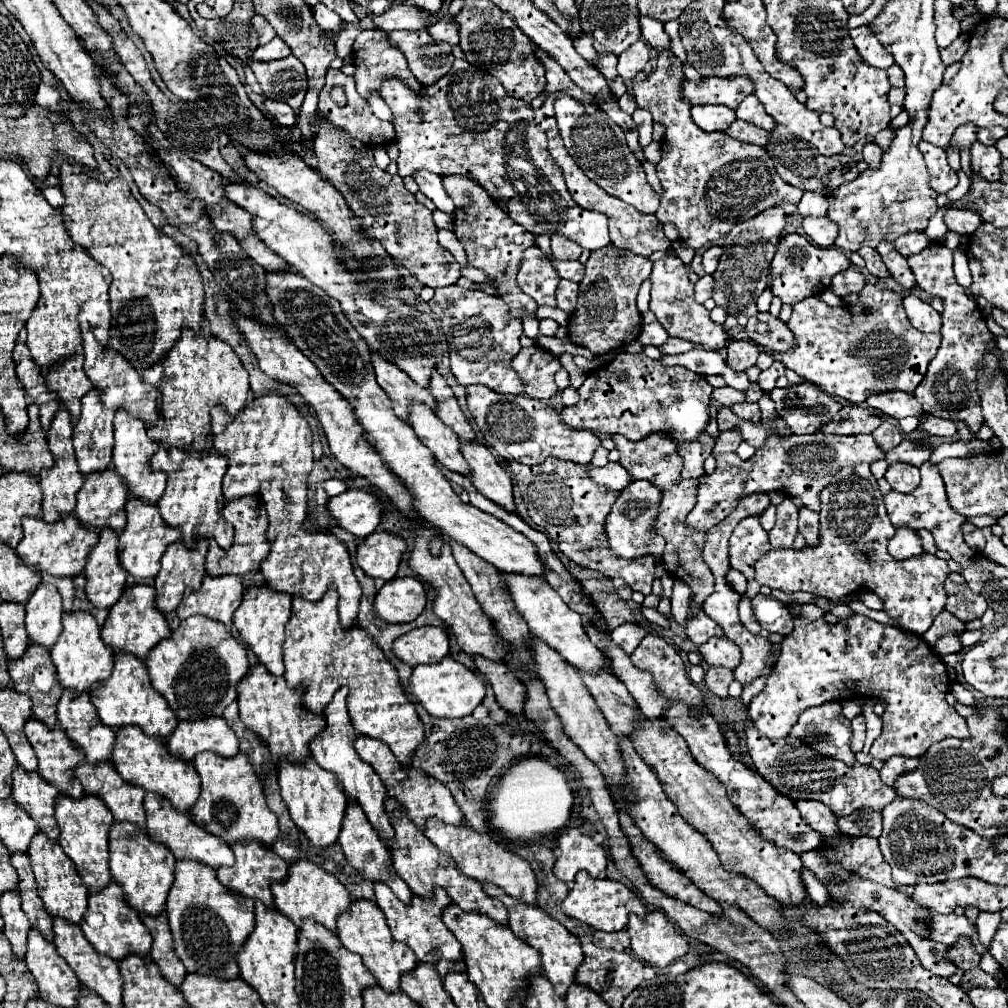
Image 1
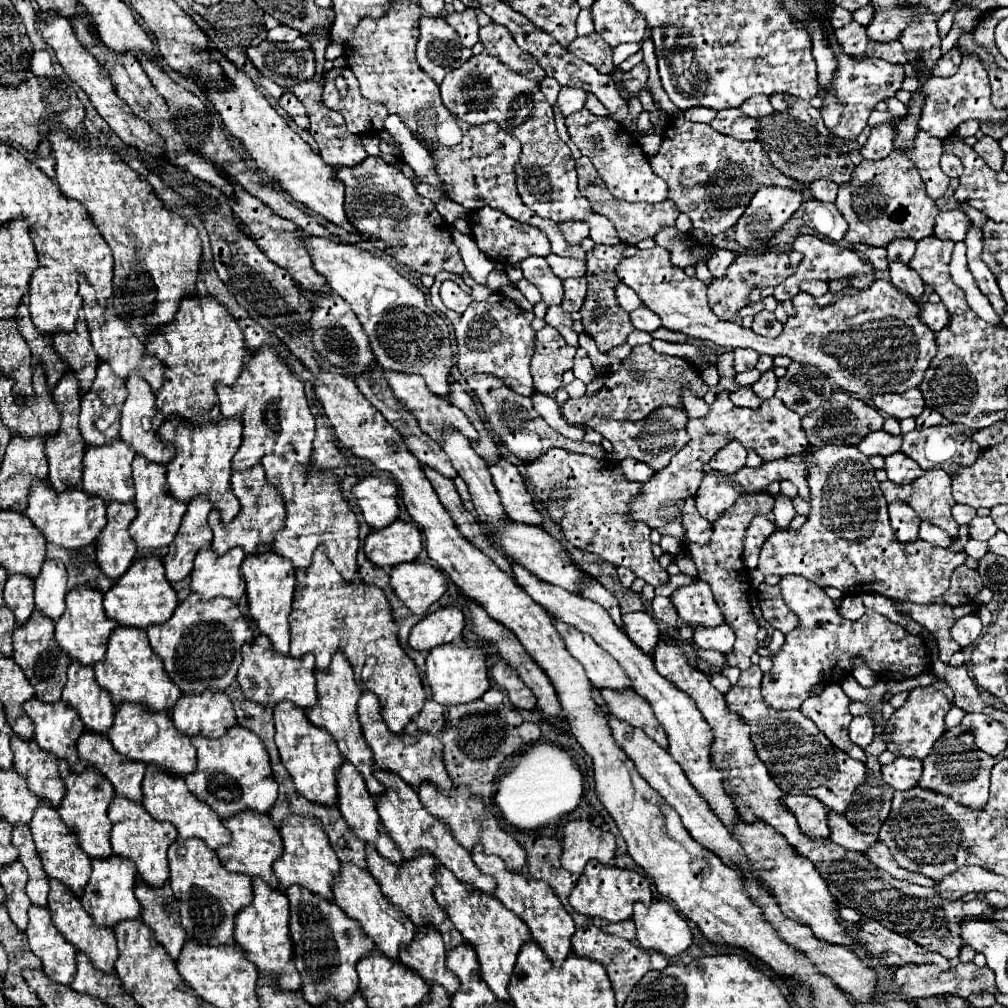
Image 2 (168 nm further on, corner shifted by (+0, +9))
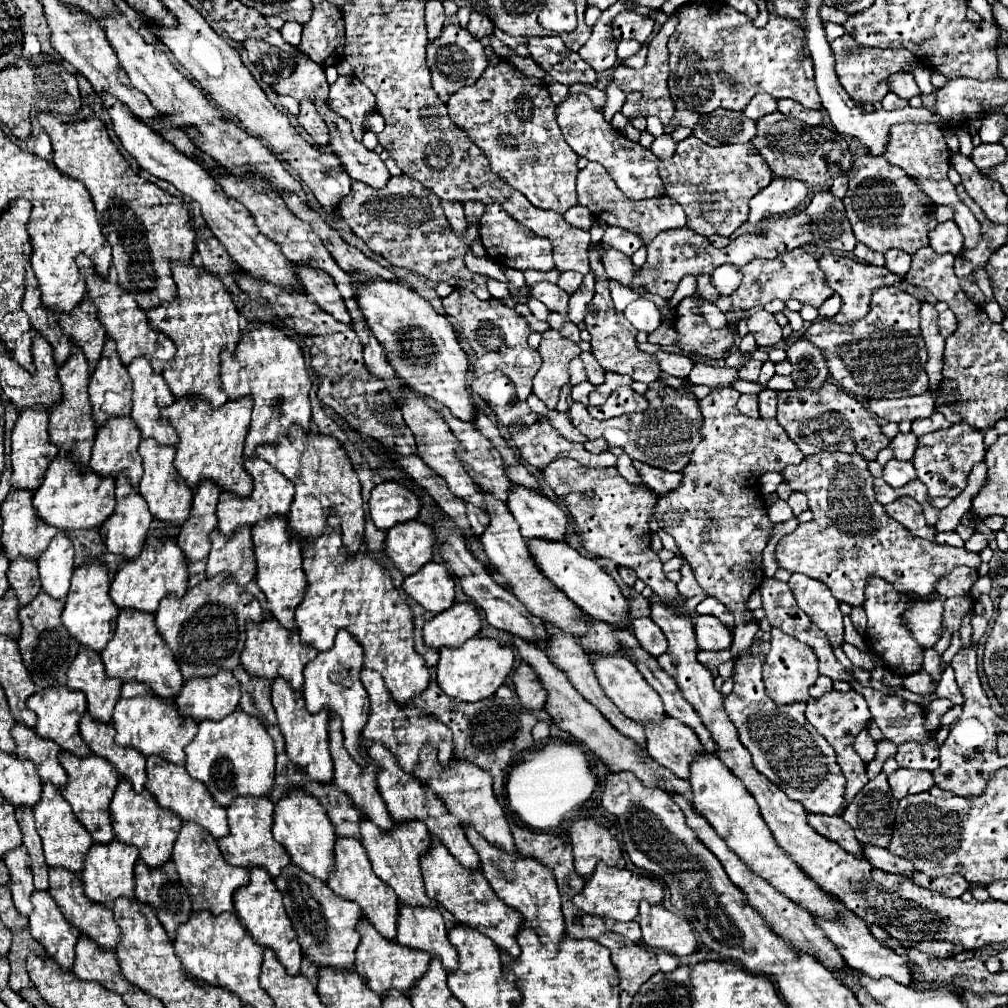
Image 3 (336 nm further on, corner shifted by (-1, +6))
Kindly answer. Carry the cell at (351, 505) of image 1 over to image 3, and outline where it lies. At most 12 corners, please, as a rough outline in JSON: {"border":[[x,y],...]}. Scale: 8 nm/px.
{"border":[[398,481],[372,489],[378,529],[418,517],[418,495]]}

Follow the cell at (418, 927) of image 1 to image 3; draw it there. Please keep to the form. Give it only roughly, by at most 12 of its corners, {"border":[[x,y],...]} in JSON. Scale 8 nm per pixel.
{"border":[[362,813],[360,839],[376,877],[402,903],[438,907],[426,895],[422,821],[390,831]]}

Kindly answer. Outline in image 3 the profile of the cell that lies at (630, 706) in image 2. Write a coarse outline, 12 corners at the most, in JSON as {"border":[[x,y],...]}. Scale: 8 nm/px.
{"border":[[666,717],[644,725],[650,755],[688,779],[704,753],[688,725]]}

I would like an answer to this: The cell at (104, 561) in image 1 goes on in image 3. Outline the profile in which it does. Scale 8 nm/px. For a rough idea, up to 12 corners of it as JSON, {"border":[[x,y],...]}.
{"border":[[116,479],[116,509],[104,521],[110,553],[134,559],[152,513],[136,487]]}

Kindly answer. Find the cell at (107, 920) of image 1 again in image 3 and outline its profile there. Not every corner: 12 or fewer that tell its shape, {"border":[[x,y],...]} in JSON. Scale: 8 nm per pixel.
{"border":[[94,843],[82,867],[88,899],[134,897],[132,845]]}

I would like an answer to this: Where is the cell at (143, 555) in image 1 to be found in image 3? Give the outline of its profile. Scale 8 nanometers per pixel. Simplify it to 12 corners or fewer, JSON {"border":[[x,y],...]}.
{"border":[[142,439],[138,489],[150,513],[184,523],[194,491],[174,469],[176,447]]}

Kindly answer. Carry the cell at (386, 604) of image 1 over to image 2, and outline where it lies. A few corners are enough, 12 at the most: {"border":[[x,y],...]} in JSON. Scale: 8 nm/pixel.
{"border":[[399,564],[391,588],[413,612],[427,614],[449,584],[429,564]]}

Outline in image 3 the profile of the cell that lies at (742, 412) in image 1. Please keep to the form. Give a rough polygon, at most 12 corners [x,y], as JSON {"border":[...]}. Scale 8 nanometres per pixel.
{"border":[[742,395],[738,409],[744,415],[758,417],[758,397]]}

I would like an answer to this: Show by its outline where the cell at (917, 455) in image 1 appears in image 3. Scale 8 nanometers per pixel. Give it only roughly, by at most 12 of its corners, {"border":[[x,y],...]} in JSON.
{"border":[[966,423],[920,437],[912,463],[930,497],[954,499],[986,453]]}

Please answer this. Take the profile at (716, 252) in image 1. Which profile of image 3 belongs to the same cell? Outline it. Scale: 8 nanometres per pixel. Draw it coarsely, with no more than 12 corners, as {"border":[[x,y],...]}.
{"border":[[738,267],[714,269],[712,285],[720,295],[732,295],[742,281]]}

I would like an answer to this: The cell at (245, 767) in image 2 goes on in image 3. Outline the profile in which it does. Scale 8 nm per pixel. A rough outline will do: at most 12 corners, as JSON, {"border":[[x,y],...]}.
{"border":[[236,709],[202,721],[190,777],[222,807],[270,795],[274,741]]}

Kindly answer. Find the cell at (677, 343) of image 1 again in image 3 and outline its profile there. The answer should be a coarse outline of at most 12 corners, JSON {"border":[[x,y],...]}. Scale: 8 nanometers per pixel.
{"border":[[662,323],[648,333],[648,341],[660,347],[672,347],[676,329]]}

